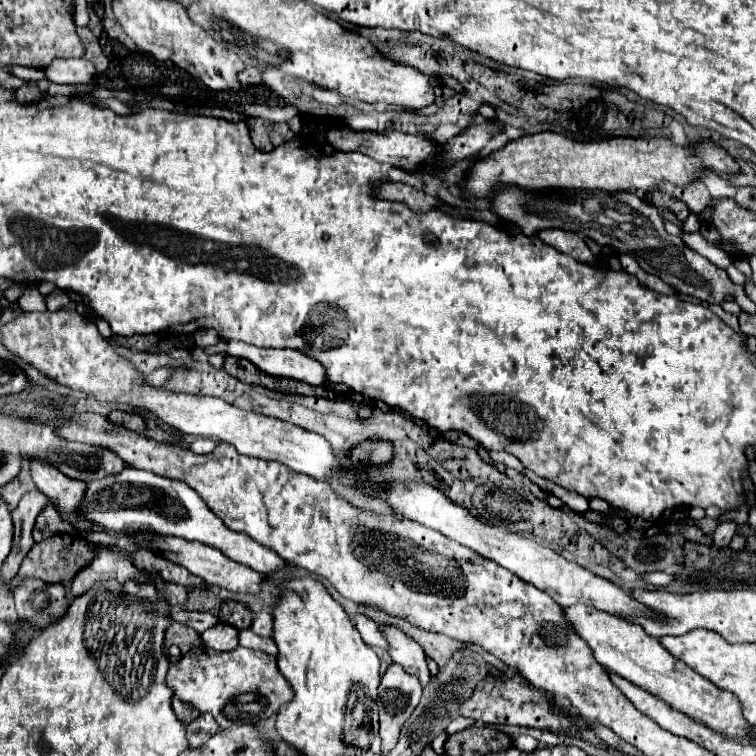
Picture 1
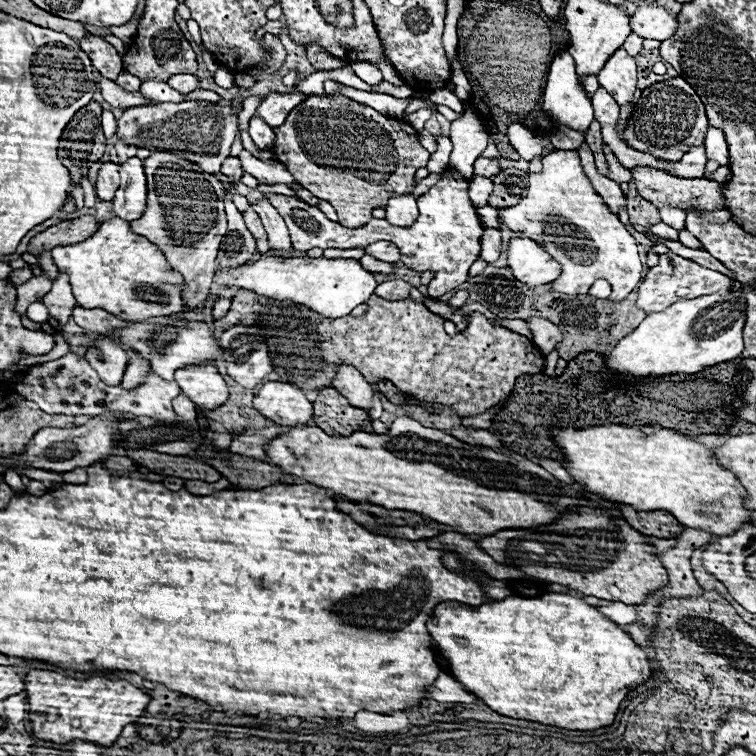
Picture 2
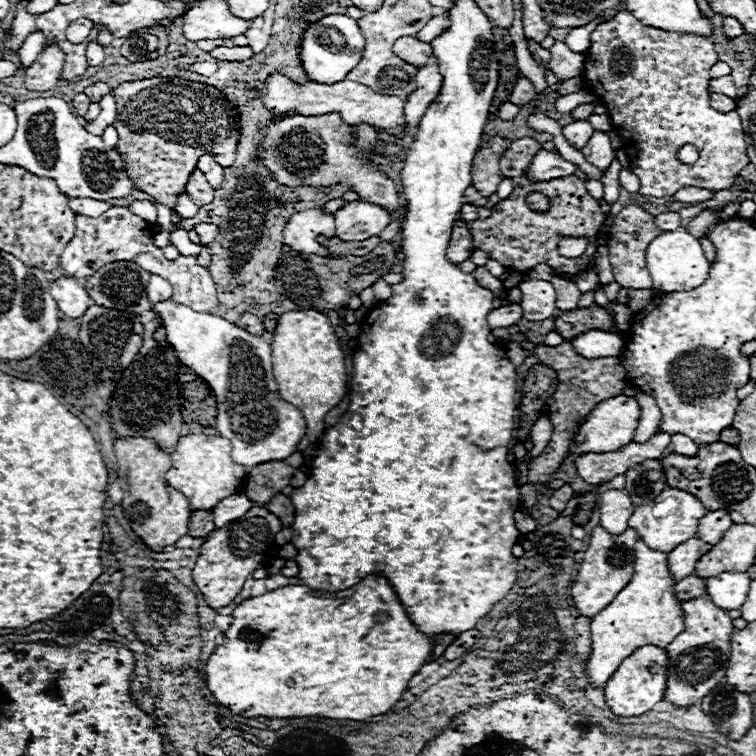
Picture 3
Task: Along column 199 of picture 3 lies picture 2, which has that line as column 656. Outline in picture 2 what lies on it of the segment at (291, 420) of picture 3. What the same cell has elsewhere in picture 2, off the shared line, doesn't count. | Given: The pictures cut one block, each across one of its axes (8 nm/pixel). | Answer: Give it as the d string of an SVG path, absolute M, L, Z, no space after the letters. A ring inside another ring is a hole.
M740 292L680 300L662 312L650 312L632 334L616 344L616 348L606 356L606 364L610 372L634 378L694 374L708 366L742 356L744 322L746 302Z

